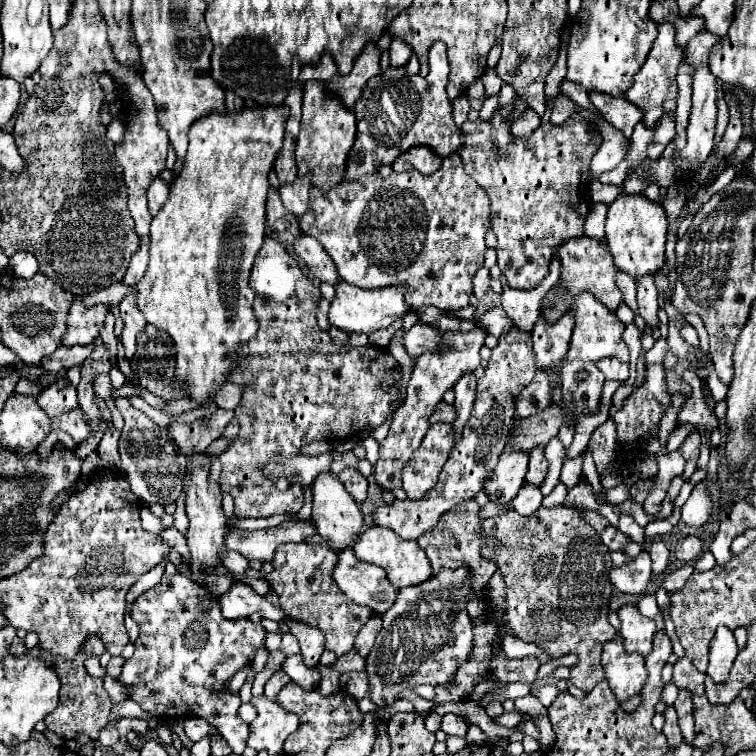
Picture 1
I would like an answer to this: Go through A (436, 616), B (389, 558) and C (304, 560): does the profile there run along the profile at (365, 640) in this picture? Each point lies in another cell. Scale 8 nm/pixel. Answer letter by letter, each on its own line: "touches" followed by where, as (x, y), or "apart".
A: touches (375, 637)
B: apart
C: touches (359, 631)

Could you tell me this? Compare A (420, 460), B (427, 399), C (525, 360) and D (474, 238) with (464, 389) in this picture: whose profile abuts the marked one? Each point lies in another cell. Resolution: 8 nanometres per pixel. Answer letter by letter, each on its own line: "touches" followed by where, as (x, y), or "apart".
A: touches (454, 431)
B: touches (460, 377)
C: touches (471, 410)
D: apart

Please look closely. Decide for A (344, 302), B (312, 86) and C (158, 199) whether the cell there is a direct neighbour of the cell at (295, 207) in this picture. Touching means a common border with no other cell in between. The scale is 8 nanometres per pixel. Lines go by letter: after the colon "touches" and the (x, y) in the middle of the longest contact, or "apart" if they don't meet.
A: apart
B: touches (310, 180)
C: apart

